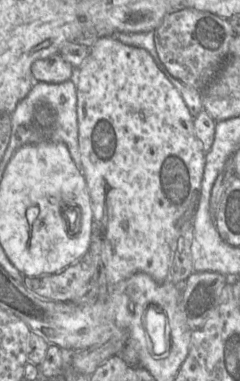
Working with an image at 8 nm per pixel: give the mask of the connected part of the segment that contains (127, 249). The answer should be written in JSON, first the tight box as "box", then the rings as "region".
{"box":[75,37,205,286],"region":[[[112,37],[98,38],[90,47],[89,55],[77,69],[75,80],[77,93],[78,144],[81,154],[81,171],[85,178],[92,202],[94,233],[102,240],[101,256],[106,268],[107,281],[114,286],[137,272],[150,275],[159,284],[169,277],[172,258],[177,247],[178,238],[184,230],[193,224],[197,212],[201,185],[205,167],[205,152],[201,141],[196,137],[194,117],[191,116],[179,91],[158,68],[151,54],[144,48],[123,44]]]}

